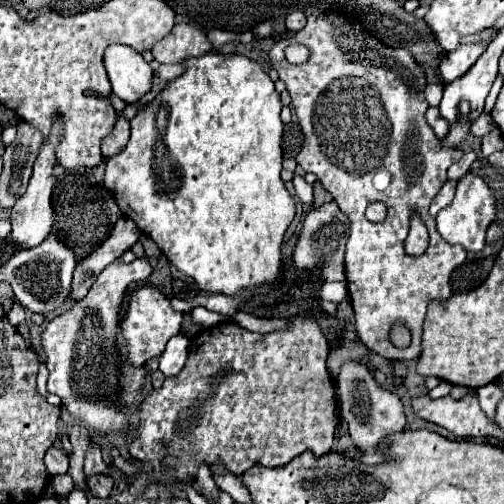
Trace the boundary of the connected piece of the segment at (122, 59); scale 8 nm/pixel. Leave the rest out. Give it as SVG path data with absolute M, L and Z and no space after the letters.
M110 45L104 53L104 69L112 93L124 103L136 103L150 91L152 67L128 45Z

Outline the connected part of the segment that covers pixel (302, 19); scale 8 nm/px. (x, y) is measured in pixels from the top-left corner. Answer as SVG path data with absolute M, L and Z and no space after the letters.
M294 11L286 17L286 27L290 31L300 31L306 25L306 15L302 11Z

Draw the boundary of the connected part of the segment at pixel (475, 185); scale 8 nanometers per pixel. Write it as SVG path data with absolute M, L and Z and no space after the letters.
M474 173L464 175L456 185L454 201L442 209L436 217L438 233L450 243L450 245L462 245L466 251L478 253L484 247L484 233L488 225L496 219L496 195L494 189Z

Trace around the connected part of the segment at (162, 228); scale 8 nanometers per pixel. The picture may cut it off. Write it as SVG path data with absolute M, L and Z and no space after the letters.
M206 53L202 57L188 57L182 61L184 73L172 81L166 83L166 87L146 103L144 109L136 113L134 119L130 119L130 141L126 143L124 151L118 155L112 155L106 159L106 171L104 171L104 187L114 193L114 199L118 201L118 207L126 217L130 217L142 233L154 239L158 249L168 257L168 261L184 275L192 277L200 289L204 291L220 291L224 295L234 295L242 289L256 289L262 283L274 283L280 275L280 247L282 237L294 217L294 201L290 193L284 187L284 181L280 179L282 171L282 121L280 121L280 95L274 89L274 83L270 81L268 73L264 73L262 65L254 59L248 59L246 55L222 55L222 53Z

